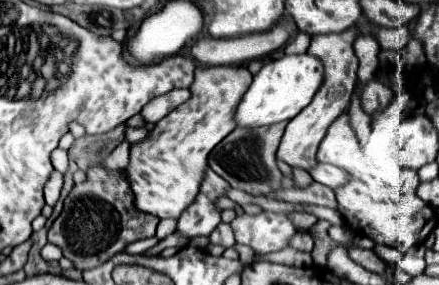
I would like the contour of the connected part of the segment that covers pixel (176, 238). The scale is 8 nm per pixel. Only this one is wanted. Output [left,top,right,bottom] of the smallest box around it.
[145,233,189,255]

